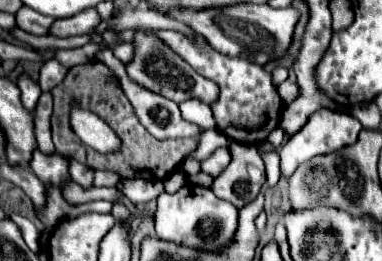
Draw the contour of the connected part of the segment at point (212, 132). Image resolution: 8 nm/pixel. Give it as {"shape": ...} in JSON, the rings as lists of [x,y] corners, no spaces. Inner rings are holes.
{"shape":[[[209,129],[209,131],[203,131],[201,137],[199,137],[199,147],[195,153],[191,153],[189,157],[197,159],[197,161],[203,161],[207,159],[215,149],[219,147],[227,147],[229,145],[229,139],[225,139],[223,135],[217,133],[217,129]]]}

